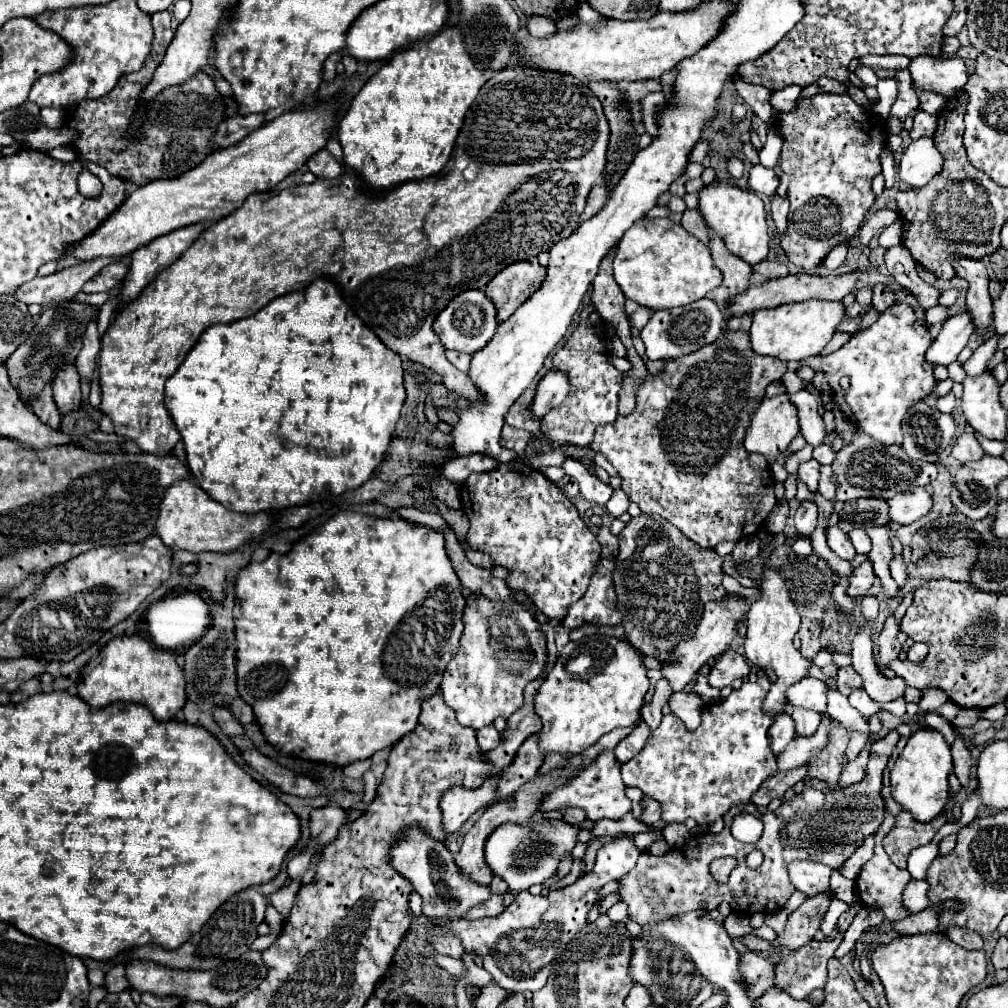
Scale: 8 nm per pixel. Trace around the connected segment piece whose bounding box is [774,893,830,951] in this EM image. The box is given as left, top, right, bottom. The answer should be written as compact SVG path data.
M820 893L816 897L808 897L794 913L790 913L784 931L778 933L774 945L782 949L798 949L804 943L814 939L814 933L820 929L820 921L824 911L830 905L830 895Z

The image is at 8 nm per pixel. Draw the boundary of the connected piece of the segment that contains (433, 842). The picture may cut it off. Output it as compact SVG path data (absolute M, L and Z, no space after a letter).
M406 827L400 833L400 839L396 839L396 843L392 843L392 845L394 845L394 851L390 853L390 863L420 893L420 897L424 901L422 913L426 917L430 917L430 919L448 919L448 921L460 919L468 913L468 909L472 909L474 905L478 905L478 903L482 903L490 897L490 889L480 887L474 881L466 879L458 871L458 867L454 865L454 857L444 847L444 843L438 841L438 839L432 839L426 831Z

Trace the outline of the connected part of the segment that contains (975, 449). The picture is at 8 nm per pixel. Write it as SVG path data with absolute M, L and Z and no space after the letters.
M966 431L956 439L956 445L952 447L952 457L958 459L960 463L978 461L982 455L984 455L984 451L978 445L976 437L972 433L966 433Z

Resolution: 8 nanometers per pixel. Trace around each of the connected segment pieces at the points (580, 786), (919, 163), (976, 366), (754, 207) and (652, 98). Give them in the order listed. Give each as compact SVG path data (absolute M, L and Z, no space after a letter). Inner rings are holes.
M604 751L604 753L598 755L598 759L594 763L584 767L566 787L560 787L554 793L550 793L548 797L544 797L540 811L580 807L580 809L586 811L586 817L590 821L598 821L598 819L604 819L604 817L622 819L632 809L632 801L626 797L624 789L626 789L626 785L620 779L620 763L616 761L612 751Z
M922 137L912 141L900 159L898 175L910 187L926 185L934 175L938 175L944 159L940 151L934 147L932 137Z
M994 335L994 337L990 337L990 339L986 339L974 353L972 353L972 357L964 363L964 371L966 371L966 375L980 375L980 373L984 373L984 369L986 369L986 363L990 361L990 357L994 355L994 351L996 351L996 343L998 343L998 339L1000 339L1000 335Z
M716 179L714 183L706 185L700 193L700 213L706 223L724 239L726 247L746 263L756 265L768 257L770 237L766 227L766 213L764 203L756 193L744 191L730 181Z
M650 93L642 101L644 127L646 127L646 133L650 133L650 137L656 137L656 111L660 111L662 105L664 105L664 95L662 93Z

